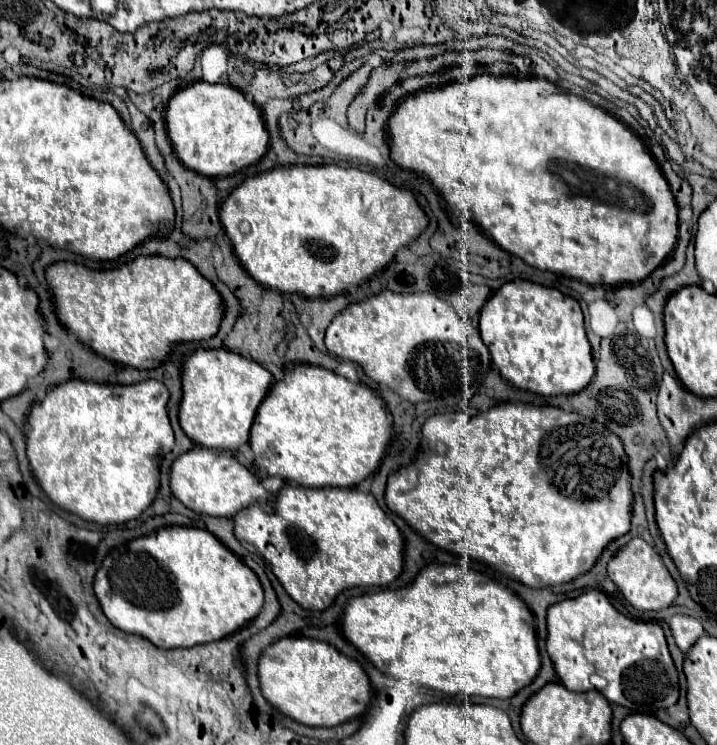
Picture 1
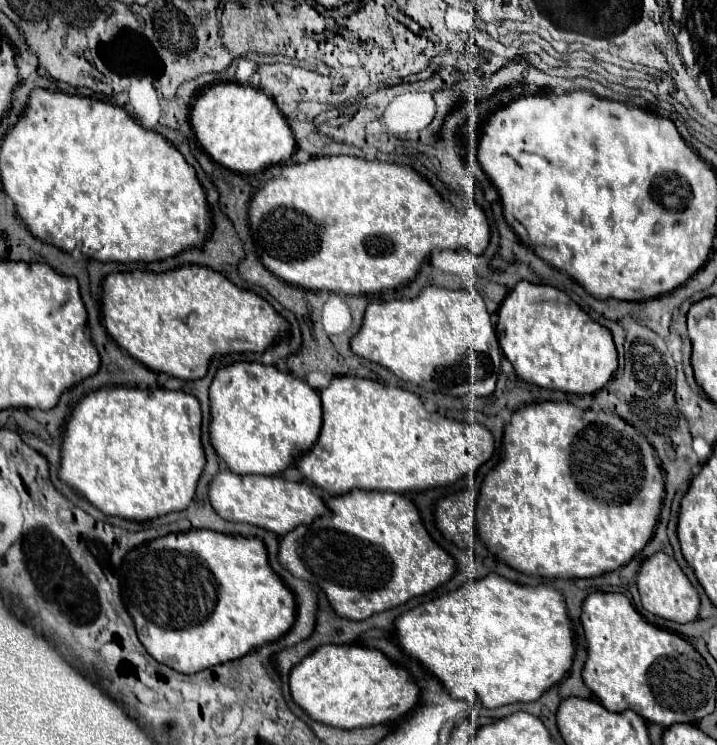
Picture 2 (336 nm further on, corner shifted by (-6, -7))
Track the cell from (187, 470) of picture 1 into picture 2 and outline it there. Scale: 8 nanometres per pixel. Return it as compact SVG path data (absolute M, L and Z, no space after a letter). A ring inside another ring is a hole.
M219 470L209 482L209 502L215 512L229 522L245 522L279 536L289 532L299 524L309 524L311 520L323 516L323 500L307 482L289 482L281 476L259 476L259 474L233 474L231 470Z

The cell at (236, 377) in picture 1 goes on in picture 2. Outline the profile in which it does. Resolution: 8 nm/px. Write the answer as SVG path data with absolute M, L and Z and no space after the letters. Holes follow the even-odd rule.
M235 362L219 368L209 388L209 402L211 446L235 474L281 474L297 454L313 446L321 430L317 390L289 372L259 362Z

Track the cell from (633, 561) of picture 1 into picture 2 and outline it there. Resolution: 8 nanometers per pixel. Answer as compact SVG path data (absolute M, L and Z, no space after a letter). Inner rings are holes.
M657 552L657 554L649 556L639 568L637 588L639 588L639 594L641 594L643 608L649 610L651 614L655 614L659 618L665 618L665 620L679 622L679 624L693 622L697 618L699 594L691 586L691 582L687 580L687 576L679 568L679 564L675 562L675 558L663 554L663 552Z

